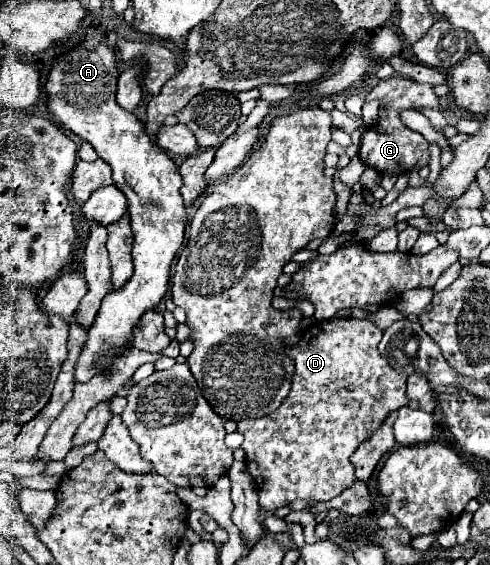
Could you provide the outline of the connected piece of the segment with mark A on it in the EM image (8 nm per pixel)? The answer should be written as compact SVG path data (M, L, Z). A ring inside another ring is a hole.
M87 29L87 39L79 43L79 47L63 53L53 65L47 79L47 95L49 95L49 111L55 121L65 129L75 133L79 139L89 141L97 155L111 165L113 181L119 191L127 197L127 211L131 217L133 231L133 263L135 273L131 281L123 289L109 291L101 303L101 311L89 329L89 339L85 343L85 351L77 361L75 379L85 383L97 371L109 367L109 357L121 353L129 345L129 337L137 319L159 305L165 291L169 289L169 273L171 263L177 249L183 243L183 231L187 225L187 213L181 199L181 175L177 165L167 157L165 151L157 149L151 137L145 133L143 123L129 111L115 107L115 91L117 91L117 59L113 51L109 51L107 37L97 29ZM103 353L103 359L97 367L93 367L95 355Z

